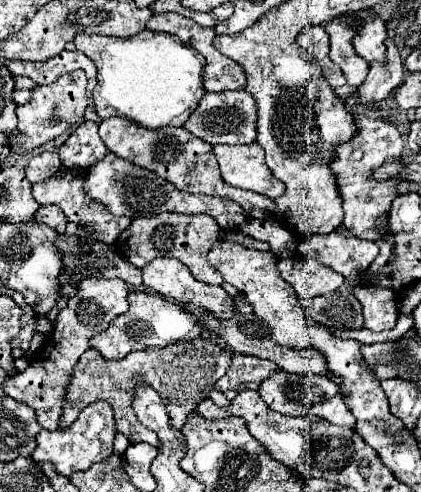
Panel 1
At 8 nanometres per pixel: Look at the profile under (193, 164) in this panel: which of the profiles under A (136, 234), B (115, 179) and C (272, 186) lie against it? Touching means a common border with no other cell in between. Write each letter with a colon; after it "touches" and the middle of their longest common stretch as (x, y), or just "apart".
A: apart
B: touches (177, 187)
C: touches (233, 184)

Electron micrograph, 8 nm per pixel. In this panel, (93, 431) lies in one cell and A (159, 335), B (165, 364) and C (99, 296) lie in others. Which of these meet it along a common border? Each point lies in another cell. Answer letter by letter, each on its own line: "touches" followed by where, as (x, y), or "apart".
A: apart
B: touches (77, 415)
C: touches (50, 429)

